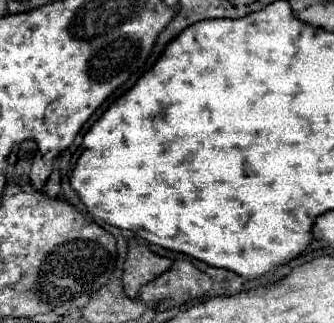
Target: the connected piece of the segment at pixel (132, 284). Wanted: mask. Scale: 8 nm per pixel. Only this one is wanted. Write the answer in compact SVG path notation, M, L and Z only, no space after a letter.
M142 239L128 241L128 255L124 261L122 287L128 297L138 297L138 289L144 283L150 283L158 275L162 275L172 265L170 259L160 257L150 251L148 243Z

